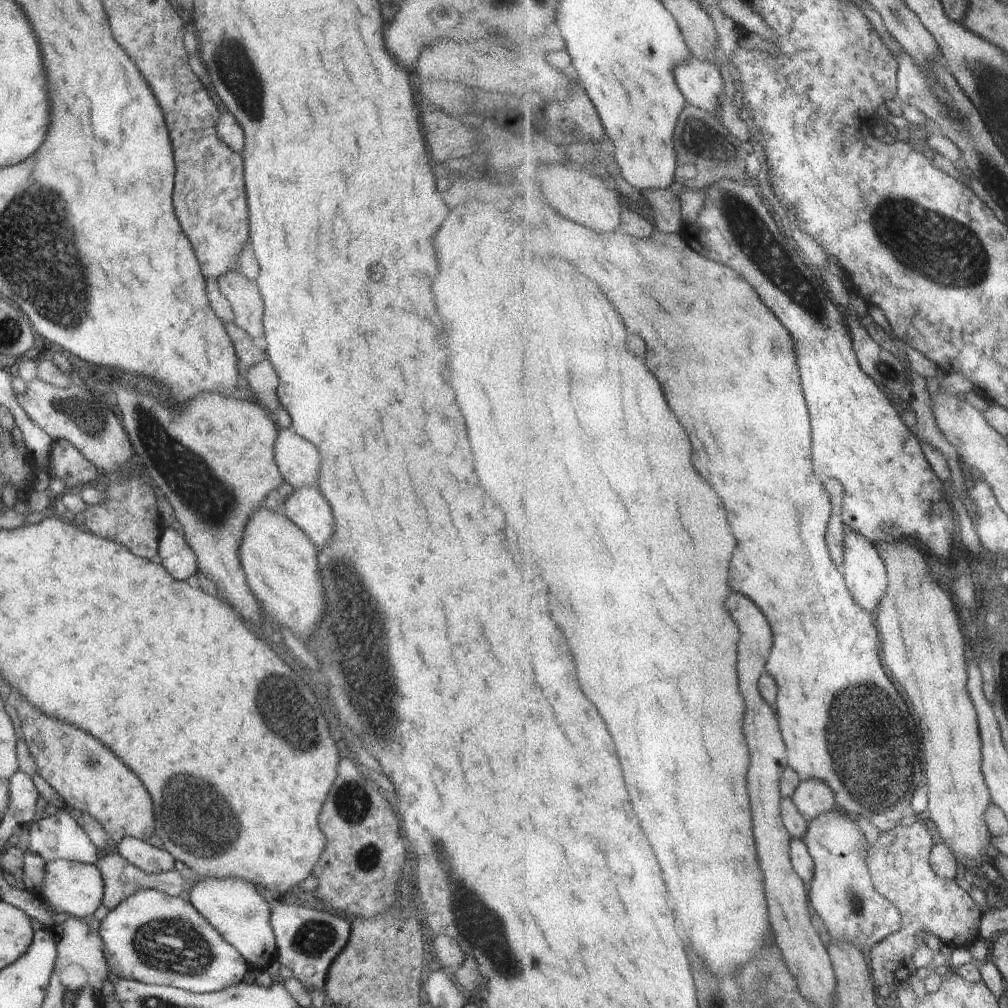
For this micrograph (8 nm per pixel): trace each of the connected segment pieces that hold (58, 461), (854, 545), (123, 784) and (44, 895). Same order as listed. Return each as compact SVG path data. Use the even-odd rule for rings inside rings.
M53 440L48 452L46 471L50 478L58 478L68 492L77 491L82 486L94 486L103 480L102 472L84 458L79 450L66 440Z
M858 532L846 538L844 576L856 600L868 610L876 610L884 592L888 592L889 572L878 548Z
M19 693L13 694L12 703L18 712L24 740L35 760L37 773L52 786L52 790L56 790L65 806L90 814L114 844L124 836L149 840L155 831L154 808L148 790L136 774L92 734L46 716Z
M56 859L52 862L45 862L44 870L46 870L44 886L35 896L51 913L70 914L79 919L94 916L94 912L102 905L105 890L104 879L96 866Z

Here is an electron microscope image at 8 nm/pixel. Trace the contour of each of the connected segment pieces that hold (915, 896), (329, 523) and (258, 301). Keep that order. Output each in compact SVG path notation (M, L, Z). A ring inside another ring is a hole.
M920 818L911 827L900 826L890 832L881 831L877 843L868 852L876 890L888 897L888 900L891 900L892 904L900 909L903 916L901 930L894 932L886 940L882 940L876 948L870 950L872 952L873 976L878 986L884 986L884 984L894 986L894 980L907 983L908 978L912 978L918 970L915 961L916 950L926 942L926 938L924 938L926 932L932 932L952 948L970 948L977 940L980 940L981 924L986 910L970 896L970 891L965 891L964 888L959 887L954 880L941 877L935 868L932 868L931 860L936 844L934 844L932 833L930 834L931 827L932 825L926 819Z
M316 487L294 489L284 502L284 512L288 520L308 535L317 550L330 542L334 534L334 516L330 504Z
M236 270L224 272L217 281L220 292L230 302L234 313L232 322L247 332L256 346L266 352L268 343L263 325L265 304L255 281L244 278Z

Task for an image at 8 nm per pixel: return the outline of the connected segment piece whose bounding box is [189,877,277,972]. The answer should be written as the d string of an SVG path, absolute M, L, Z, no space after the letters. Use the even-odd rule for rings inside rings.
M206 877L192 886L189 895L192 906L244 957L254 971L265 970L277 961L270 906L254 885L235 877Z

